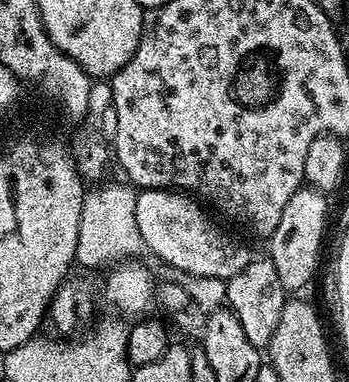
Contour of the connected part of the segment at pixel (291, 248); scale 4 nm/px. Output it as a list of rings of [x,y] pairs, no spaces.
[[[310,188],[293,192],[289,204],[285,204],[285,212],[281,212],[277,228],[269,236],[271,263],[288,292],[305,289],[319,270],[319,253],[323,250],[323,233],[327,230],[327,198],[324,191]]]

